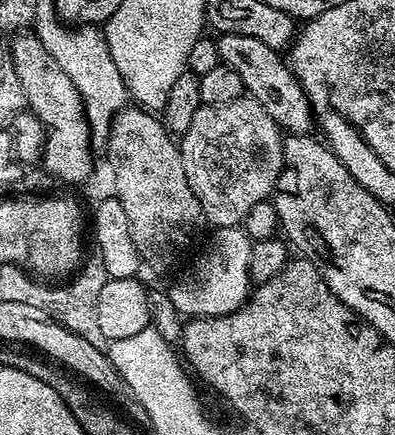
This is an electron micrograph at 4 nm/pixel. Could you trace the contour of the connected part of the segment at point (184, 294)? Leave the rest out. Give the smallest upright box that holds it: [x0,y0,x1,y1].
[167,226,251,317]

